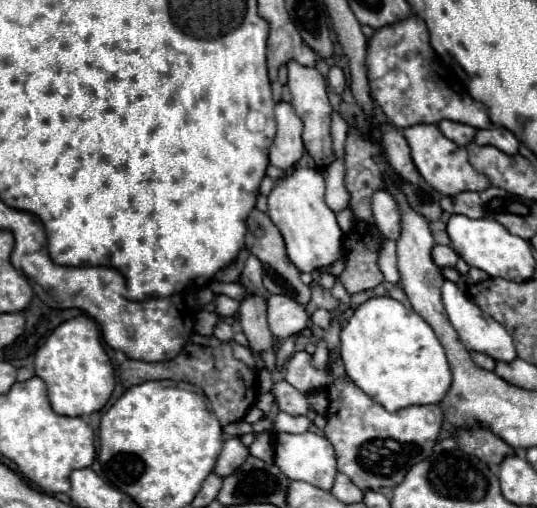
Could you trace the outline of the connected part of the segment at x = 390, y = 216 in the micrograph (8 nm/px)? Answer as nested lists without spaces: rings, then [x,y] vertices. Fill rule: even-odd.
[[[377,191],[373,195],[373,217],[377,229],[385,239],[397,241],[401,235],[401,211],[389,191]]]

